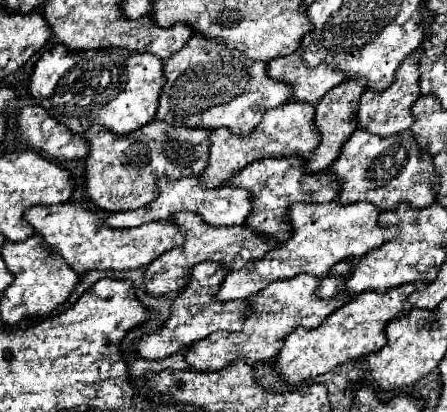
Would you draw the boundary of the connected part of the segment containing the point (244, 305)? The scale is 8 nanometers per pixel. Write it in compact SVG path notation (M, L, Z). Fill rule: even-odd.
M203 261L193 267L193 279L189 279L189 287L181 289L171 307L171 319L159 329L147 333L147 337L139 339L135 345L135 351L139 357L145 359L165 359L175 355L181 349L191 347L193 343L205 339L207 335L225 329L225 331L241 331L245 315L251 313L251 305L247 301L217 301L215 293L221 287L225 275L229 273L227 267L215 261Z

